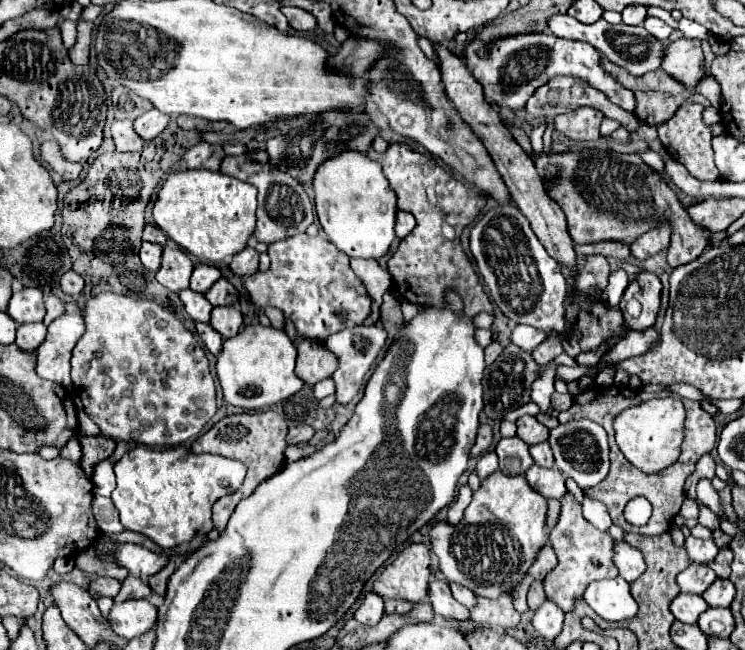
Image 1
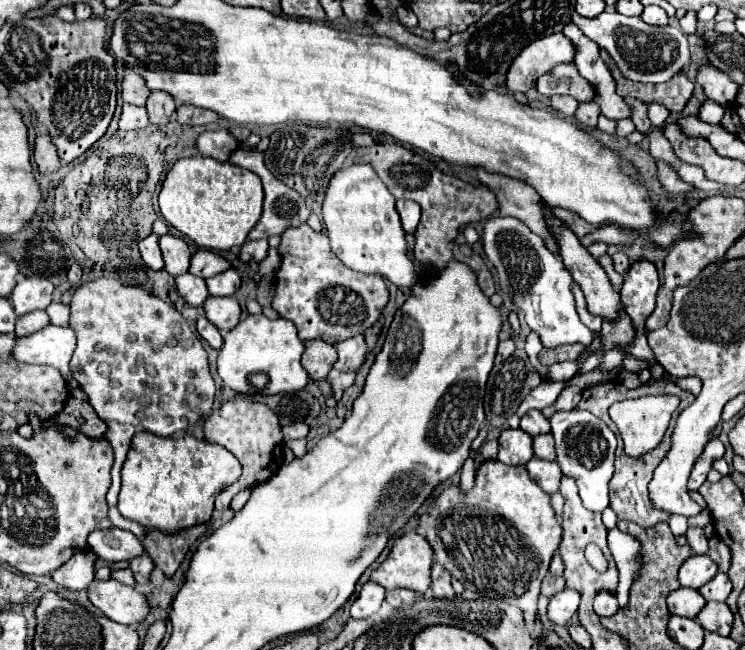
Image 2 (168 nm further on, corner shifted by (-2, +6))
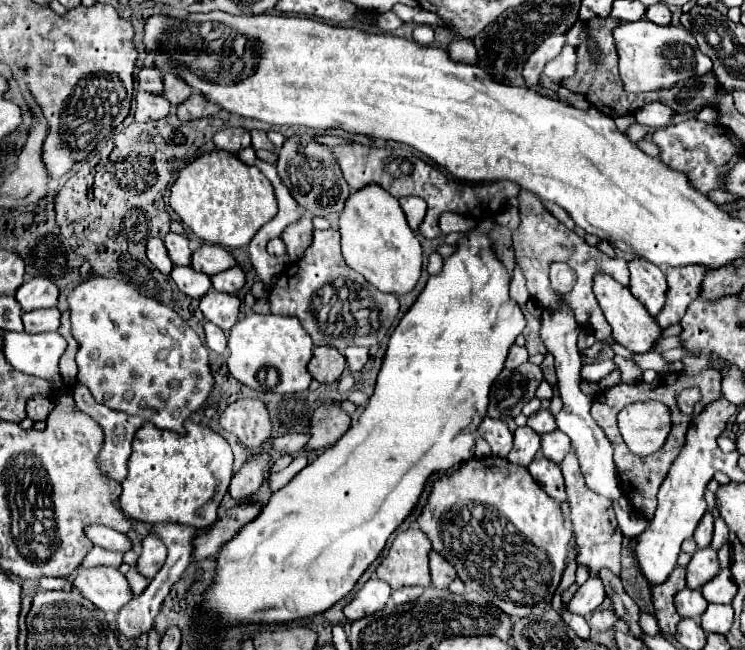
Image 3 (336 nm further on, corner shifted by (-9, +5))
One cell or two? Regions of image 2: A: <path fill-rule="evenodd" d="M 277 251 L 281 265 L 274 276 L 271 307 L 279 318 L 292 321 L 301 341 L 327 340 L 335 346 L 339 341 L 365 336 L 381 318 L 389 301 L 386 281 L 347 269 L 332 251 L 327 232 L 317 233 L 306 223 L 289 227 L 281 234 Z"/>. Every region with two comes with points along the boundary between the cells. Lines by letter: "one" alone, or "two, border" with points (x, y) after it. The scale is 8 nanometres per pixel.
A: one

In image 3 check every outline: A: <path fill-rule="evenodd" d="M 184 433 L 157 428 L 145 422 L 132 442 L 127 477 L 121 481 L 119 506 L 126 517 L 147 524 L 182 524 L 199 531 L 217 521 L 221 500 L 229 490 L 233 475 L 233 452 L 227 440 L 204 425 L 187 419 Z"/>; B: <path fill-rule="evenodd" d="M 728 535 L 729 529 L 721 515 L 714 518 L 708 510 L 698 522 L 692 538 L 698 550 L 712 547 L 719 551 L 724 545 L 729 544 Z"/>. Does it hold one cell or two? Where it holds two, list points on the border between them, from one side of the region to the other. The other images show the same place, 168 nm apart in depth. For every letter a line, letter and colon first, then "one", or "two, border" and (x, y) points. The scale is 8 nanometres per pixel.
A: one
B: two, border (714, 518), (712, 532), (709, 546)

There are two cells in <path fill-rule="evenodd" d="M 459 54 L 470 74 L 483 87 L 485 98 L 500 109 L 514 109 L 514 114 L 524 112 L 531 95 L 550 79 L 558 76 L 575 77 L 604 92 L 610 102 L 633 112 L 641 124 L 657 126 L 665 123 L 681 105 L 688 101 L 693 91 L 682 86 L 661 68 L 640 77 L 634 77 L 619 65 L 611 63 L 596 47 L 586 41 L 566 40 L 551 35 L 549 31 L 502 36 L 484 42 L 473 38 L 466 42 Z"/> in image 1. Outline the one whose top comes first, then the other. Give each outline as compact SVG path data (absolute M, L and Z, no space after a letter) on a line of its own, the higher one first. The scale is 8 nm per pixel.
M545 31L506 35L489 42L473 38L465 45L459 54L460 59L482 85L485 98L502 112L503 109L514 109L514 114L519 113L515 112L518 109L524 112L534 91L558 76L582 79L590 87L604 92L610 102L623 107L625 111L633 112L635 109L634 94L604 70L602 53L586 41L566 40Z
M603 56L601 61L604 70L610 73L614 79L619 81L622 86L626 87L635 97L635 109L633 114L638 118L641 124L648 126L657 126L661 123L665 123L671 116L674 116L674 112L677 111L681 105L688 101L688 97L693 91L682 86L682 83L676 81L673 77L666 74L661 68L656 71L650 71L640 77L634 77L628 71L625 71L619 65L611 63L606 56Z

